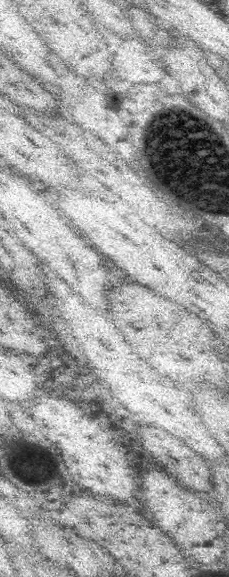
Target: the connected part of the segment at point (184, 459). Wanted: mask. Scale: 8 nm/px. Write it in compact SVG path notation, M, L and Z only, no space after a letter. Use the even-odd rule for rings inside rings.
M142 422L138 427L140 438L144 442L144 448L160 462L164 468L184 486L192 488L196 492L206 492L212 488L212 474L204 460L198 460L192 448L188 448L182 440L176 440L170 431L163 426L158 430L164 430L162 434L150 434L150 430L156 430L153 423ZM164 440L164 442L158 442Z

